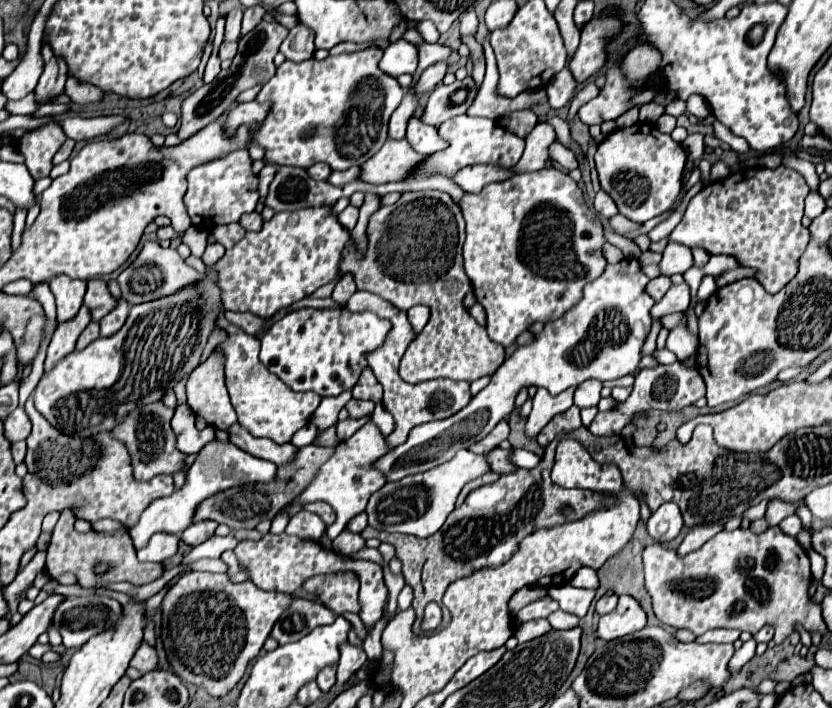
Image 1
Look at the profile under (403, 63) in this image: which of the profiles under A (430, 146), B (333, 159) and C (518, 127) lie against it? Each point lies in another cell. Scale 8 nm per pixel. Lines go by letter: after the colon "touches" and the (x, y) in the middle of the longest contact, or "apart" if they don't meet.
A: apart
B: touches (382, 69)
C: apart

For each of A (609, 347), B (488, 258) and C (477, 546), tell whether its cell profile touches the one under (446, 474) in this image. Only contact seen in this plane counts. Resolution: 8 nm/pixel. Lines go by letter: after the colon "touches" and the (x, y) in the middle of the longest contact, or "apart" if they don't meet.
A: touches (428, 469)
B: apart
C: touches (422, 537)

